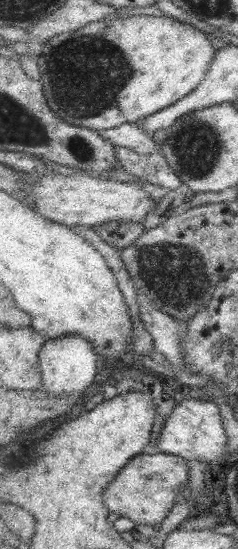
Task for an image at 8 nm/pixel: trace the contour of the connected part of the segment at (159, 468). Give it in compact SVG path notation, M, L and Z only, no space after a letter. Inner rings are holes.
M162 451L155 454L136 455L105 488L105 503L119 516L129 518L135 524L147 524L153 527L160 524L177 503L179 492L188 484L190 462L182 456Z

